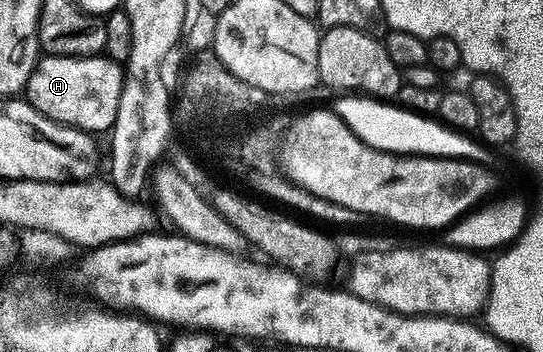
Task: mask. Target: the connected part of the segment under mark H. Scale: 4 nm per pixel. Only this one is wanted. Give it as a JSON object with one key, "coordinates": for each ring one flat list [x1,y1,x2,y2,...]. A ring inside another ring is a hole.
{"coordinates":[[43,54,28,77,24,98,44,117,81,131,109,132,123,110,123,64,102,55,64,57]]}

